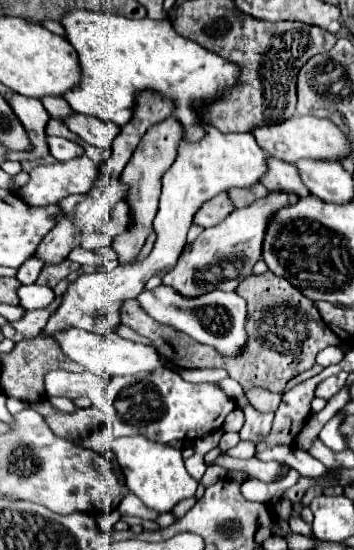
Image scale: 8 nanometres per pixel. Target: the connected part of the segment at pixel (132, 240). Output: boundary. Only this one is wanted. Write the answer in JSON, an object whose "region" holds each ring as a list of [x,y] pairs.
{"region":[[[168,118],[162,120],[160,124],[154,124],[152,128],[148,128],[148,132],[144,134],[144,140],[140,140],[140,144],[136,146],[136,150],[132,152],[132,158],[128,160],[126,168],[124,168],[124,182],[130,186],[130,194],[128,194],[128,204],[132,204],[132,228],[120,236],[114,238],[112,246],[118,252],[118,260],[120,264],[132,264],[136,262],[146,236],[152,232],[152,220],[158,212],[158,198],[160,198],[160,180],[164,176],[164,172],[174,164],[176,160],[176,146],[182,138],[182,124],[176,118]]]}

